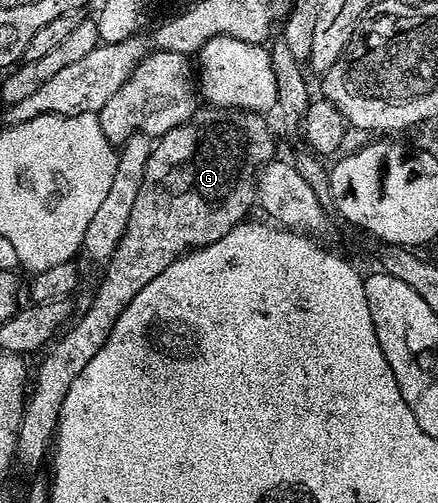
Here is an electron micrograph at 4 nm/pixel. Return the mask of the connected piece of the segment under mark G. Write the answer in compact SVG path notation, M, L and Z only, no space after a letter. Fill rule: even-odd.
M212 106L198 107L190 120L175 126L152 145L143 182L140 183L135 202L132 203L125 233L113 256L104 265L105 277L102 278L97 292L92 293L89 308L80 313L82 316L74 328L68 327L60 338L52 343L44 353L46 356L41 365L35 368L35 385L25 405L23 422L19 430L16 459L18 465L30 464L31 467L37 468L45 458L47 460L51 452L51 441L57 431L57 419L61 413L63 398L67 398L71 382L75 382L75 378L81 373L83 366L91 362L91 358L100 356L103 342L107 342L119 314L127 310L135 294L139 294L139 290L143 290L143 286L147 286L151 278L159 278L159 274L163 274L167 266L171 266L176 260L196 249L219 242L223 234L227 234L248 217L245 215L252 210L253 203L257 200L257 192L259 193L259 173L270 160L274 159L273 146L275 139L267 130L267 122L262 113Z

